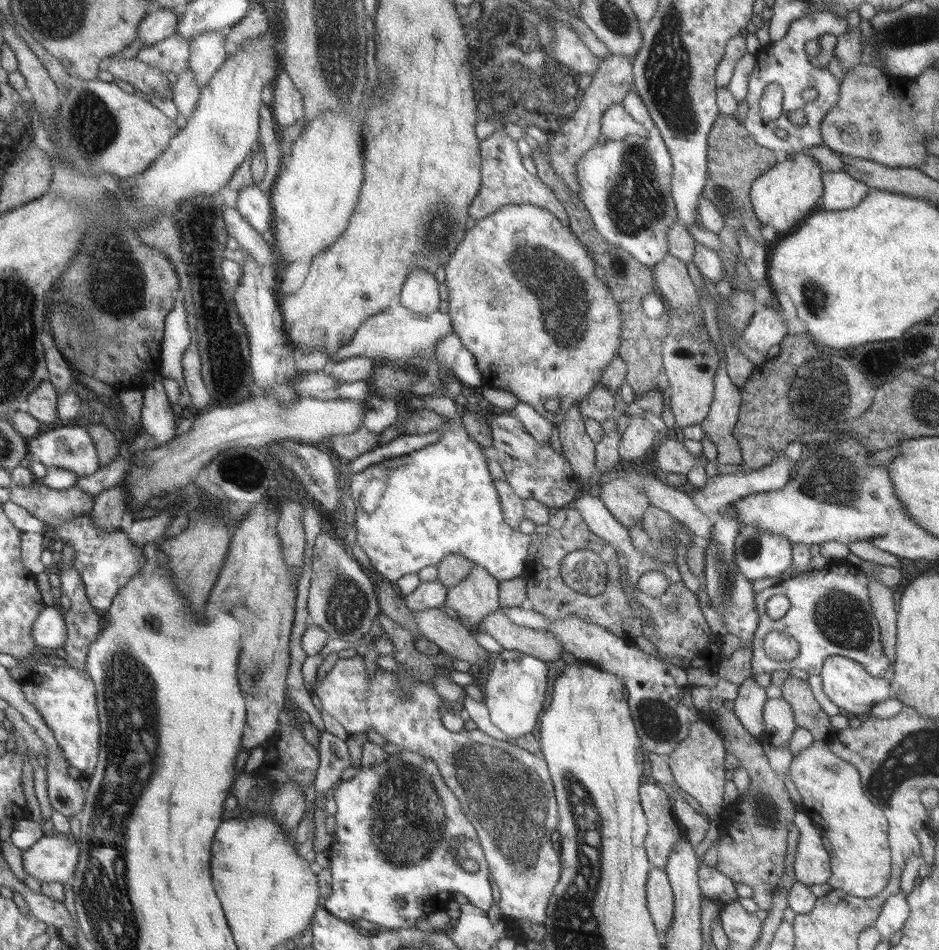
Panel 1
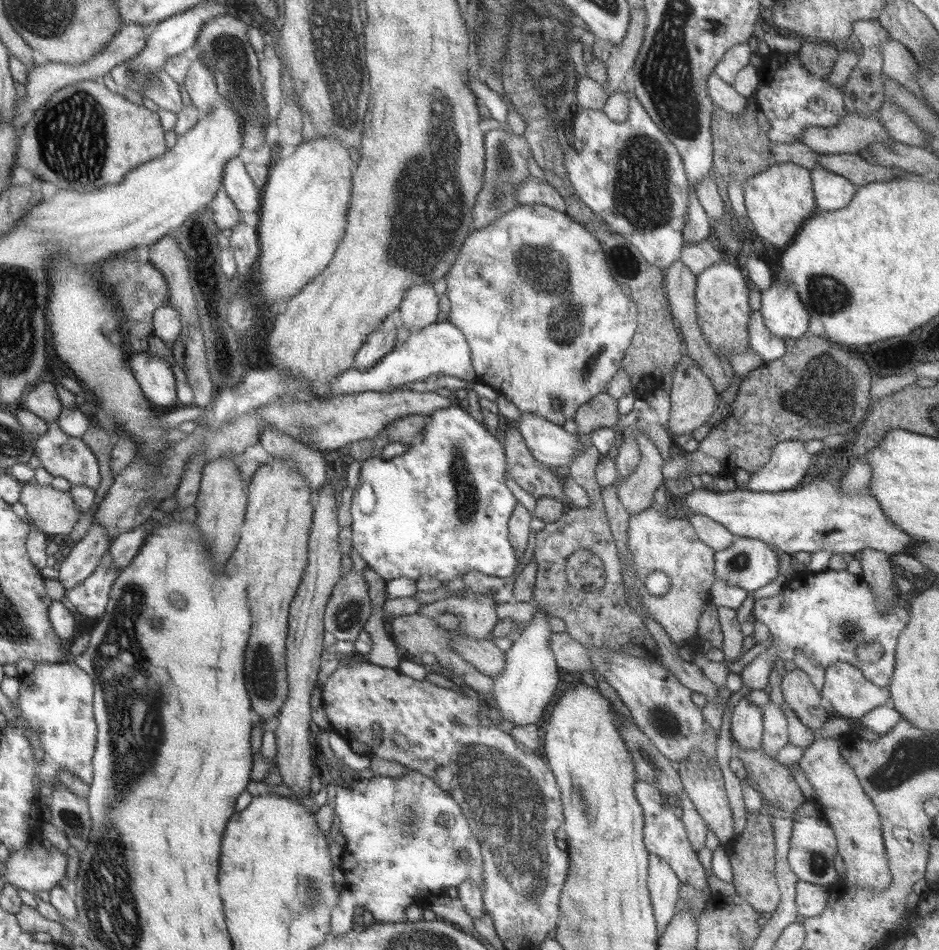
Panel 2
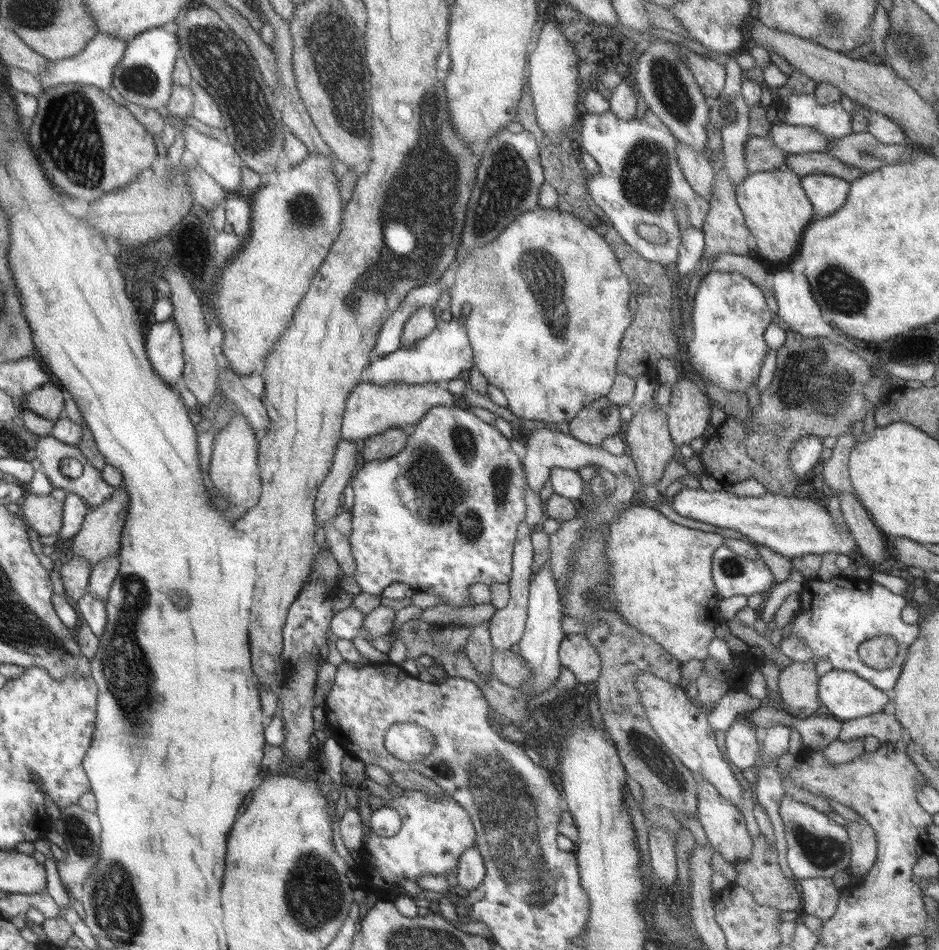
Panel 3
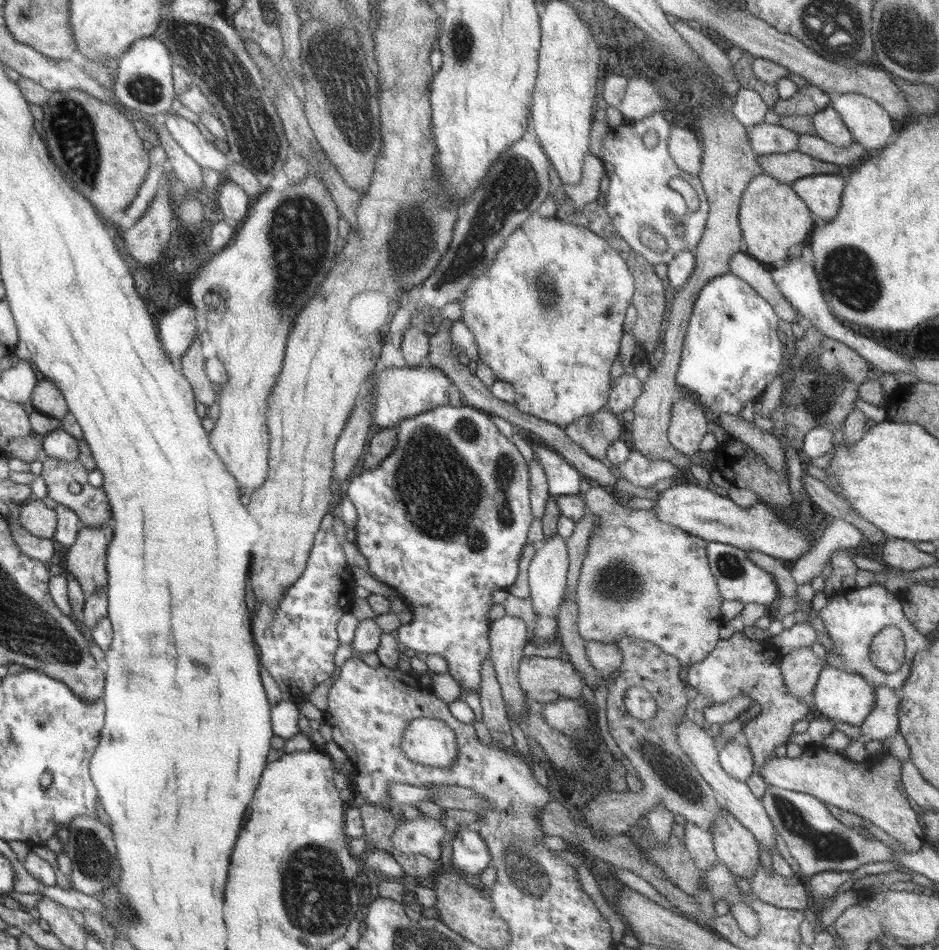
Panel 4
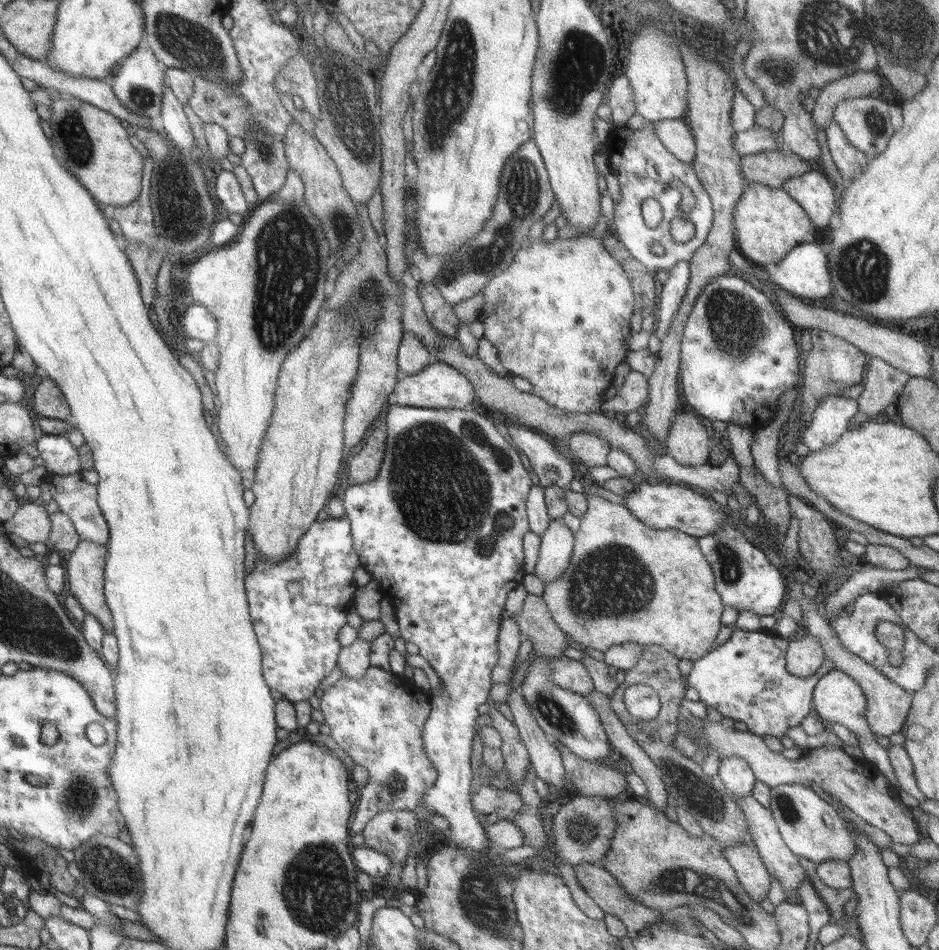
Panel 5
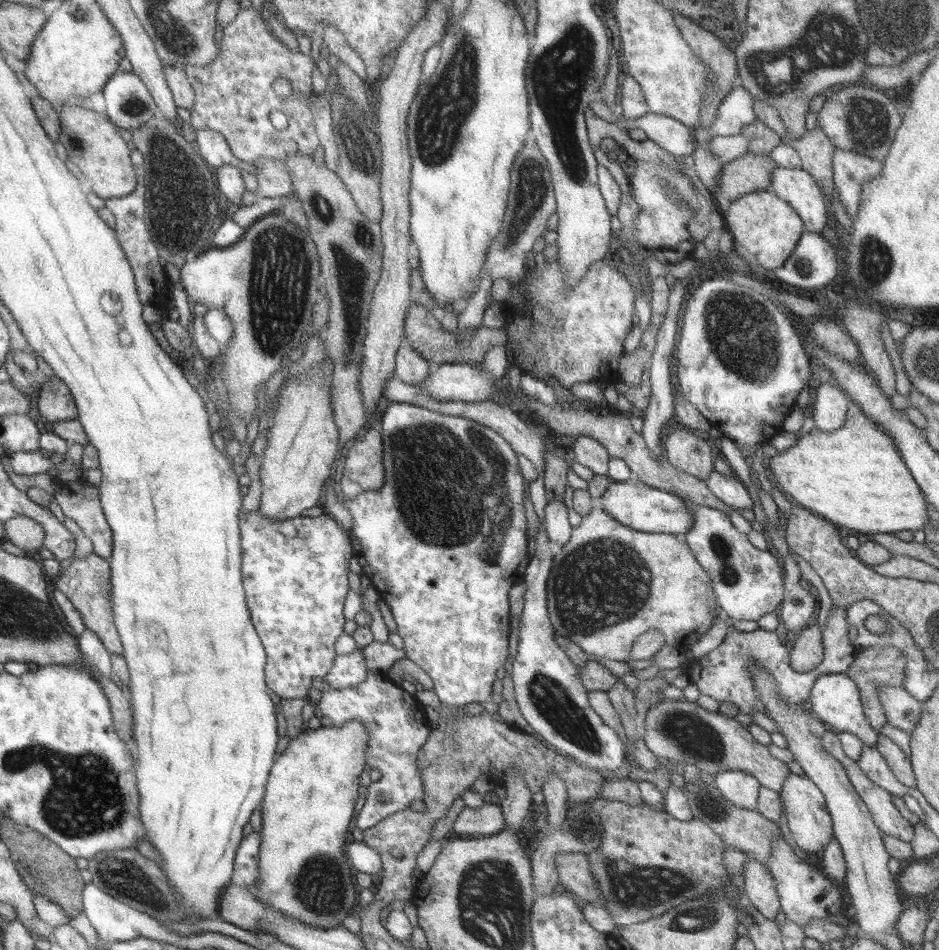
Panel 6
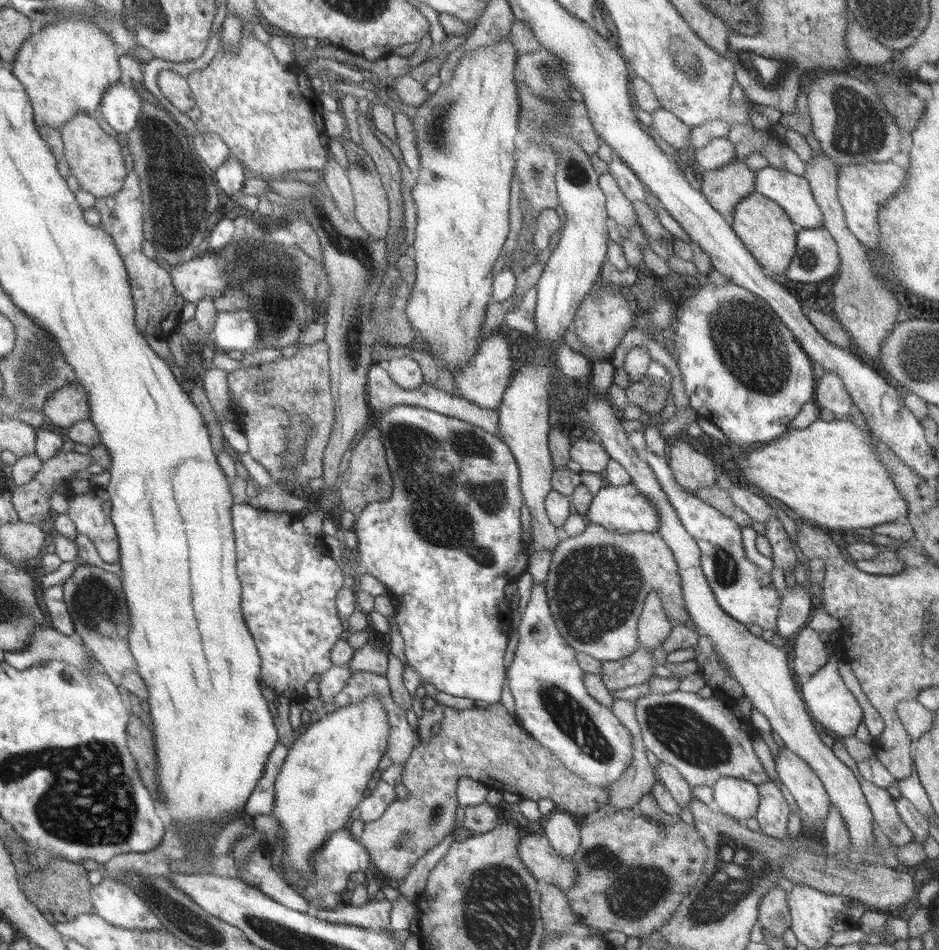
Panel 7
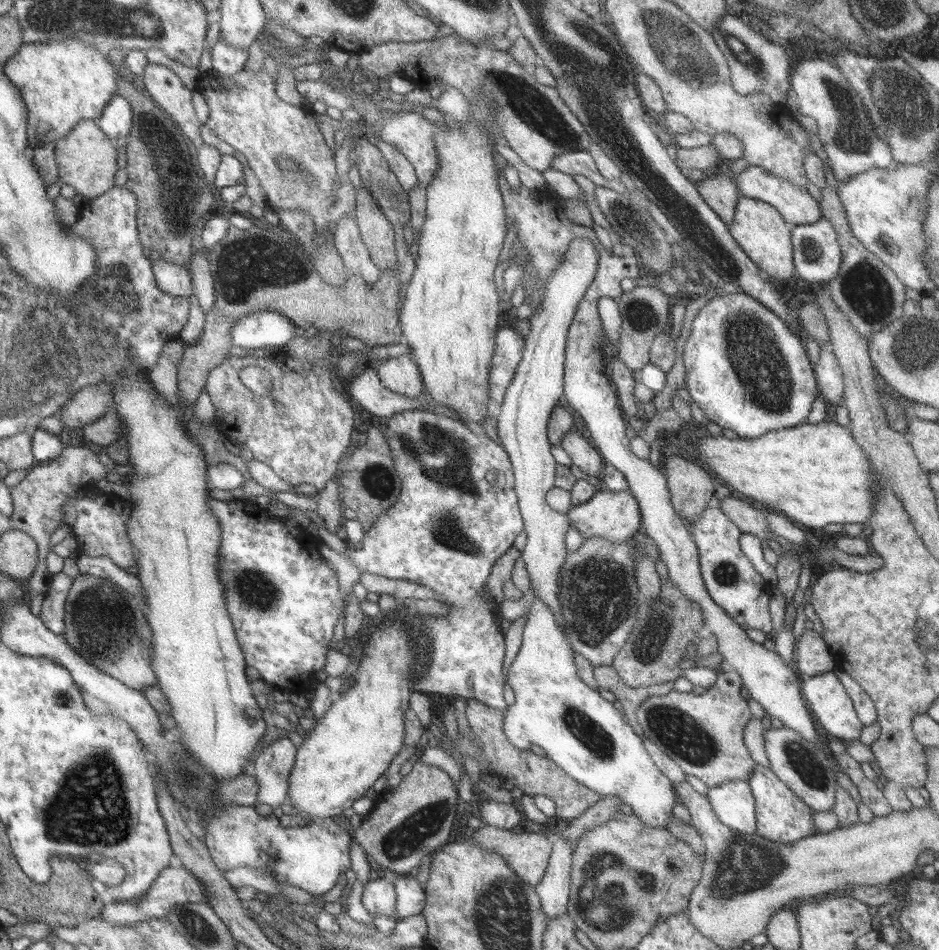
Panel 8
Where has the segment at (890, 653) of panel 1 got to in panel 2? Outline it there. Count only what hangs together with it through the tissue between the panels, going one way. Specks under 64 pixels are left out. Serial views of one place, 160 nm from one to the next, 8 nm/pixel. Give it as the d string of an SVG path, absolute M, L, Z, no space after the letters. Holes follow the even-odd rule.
M864 548L857 554L857 558L862 564L862 577L870 592L874 594L874 602L880 610L892 611L898 600L898 592L892 588L894 581L892 564L890 564L889 554L878 552L872 548Z

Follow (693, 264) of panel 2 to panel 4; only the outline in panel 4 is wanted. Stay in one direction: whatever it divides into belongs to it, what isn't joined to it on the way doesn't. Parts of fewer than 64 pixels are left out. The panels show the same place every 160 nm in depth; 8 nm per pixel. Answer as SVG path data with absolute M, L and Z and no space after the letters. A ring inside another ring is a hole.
M741 250L730 257L730 273L745 280L762 297L784 322L801 322L799 312L788 302L779 286L774 282L770 270L766 270L764 263L752 258Z

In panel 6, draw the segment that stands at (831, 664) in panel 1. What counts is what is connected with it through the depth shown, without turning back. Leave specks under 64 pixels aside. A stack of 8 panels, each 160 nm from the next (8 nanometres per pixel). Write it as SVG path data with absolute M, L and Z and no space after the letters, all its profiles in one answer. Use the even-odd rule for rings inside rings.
M826 673L818 676L807 702L809 712L822 722L826 723L828 730L838 732L849 732L858 736L863 744L875 747L879 734L871 727L867 716L864 714L860 692L854 682L847 674Z

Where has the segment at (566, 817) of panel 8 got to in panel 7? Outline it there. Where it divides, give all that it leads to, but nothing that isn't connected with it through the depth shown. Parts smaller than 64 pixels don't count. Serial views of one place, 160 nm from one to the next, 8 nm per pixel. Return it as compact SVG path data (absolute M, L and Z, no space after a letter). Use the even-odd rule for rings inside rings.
M500 704L465 710L444 707L440 731L432 734L428 742L419 742L403 766L400 782L409 790L409 795L389 804L380 819L364 823L364 832L357 839L365 845L379 872L396 887L412 865L433 846L442 843L460 820L456 780L461 776L483 782L502 793L521 795L522 799L537 801L548 798L555 802L557 809L579 821L600 810L609 797L608 786L588 784L570 772L550 749L534 740Z

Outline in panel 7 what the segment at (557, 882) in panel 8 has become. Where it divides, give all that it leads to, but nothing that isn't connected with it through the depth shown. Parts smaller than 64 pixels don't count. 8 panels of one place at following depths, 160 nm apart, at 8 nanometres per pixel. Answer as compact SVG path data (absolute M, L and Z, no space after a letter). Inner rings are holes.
M557 808L544 822L544 836L552 842L553 847L566 860L573 858L579 850L580 822L572 815Z

